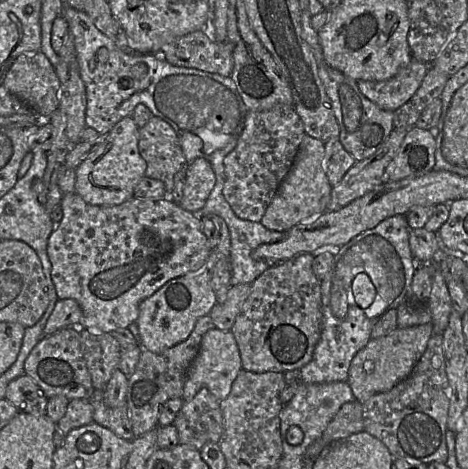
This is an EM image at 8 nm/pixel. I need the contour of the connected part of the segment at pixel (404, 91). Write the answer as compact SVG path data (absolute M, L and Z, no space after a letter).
M412 58L395 76L384 81L358 80L360 92L378 107L395 112L416 93L429 64Z

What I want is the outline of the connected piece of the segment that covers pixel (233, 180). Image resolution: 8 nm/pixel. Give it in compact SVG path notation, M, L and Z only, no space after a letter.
M277 105L271 110L246 113L237 145L224 158L223 195L240 219L261 221L293 165L304 135L303 122L291 105Z

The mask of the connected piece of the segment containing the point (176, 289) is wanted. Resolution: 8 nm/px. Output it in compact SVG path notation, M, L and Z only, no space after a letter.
M215 250L210 253L202 268L168 281L154 294L141 302L136 324L142 349L156 354L164 352L186 340L197 320L209 315L211 309L217 303L212 287L212 277L218 260L219 253Z

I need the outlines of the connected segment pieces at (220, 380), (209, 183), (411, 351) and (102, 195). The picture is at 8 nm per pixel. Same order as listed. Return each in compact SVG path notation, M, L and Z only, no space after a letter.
M213 328L203 336L199 352L187 370L181 399L183 402L189 401L201 389L206 388L218 400L224 400L241 369L240 352L233 333Z
M196 158L187 165L184 173L184 190L179 207L191 213L199 212L215 186L216 178L209 161Z
M432 323L396 328L392 333L371 339L353 358L347 383L356 400L364 404L372 396L390 391L395 385L407 378L416 363L426 351L428 341L433 335Z
M133 116L124 117L108 134L102 135L102 142L75 169L75 193L86 203L97 206L119 205L133 198L134 188L146 170L138 142L139 127Z

